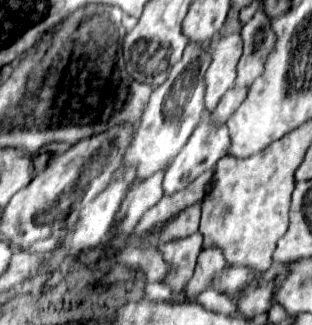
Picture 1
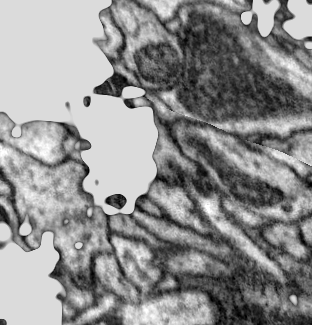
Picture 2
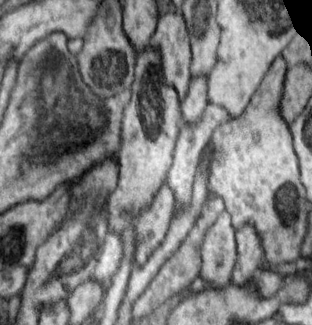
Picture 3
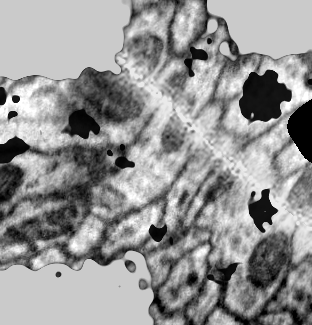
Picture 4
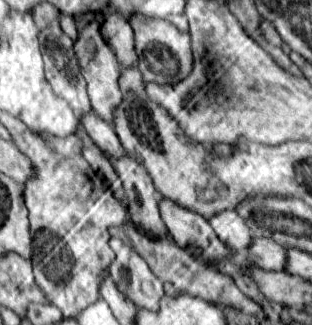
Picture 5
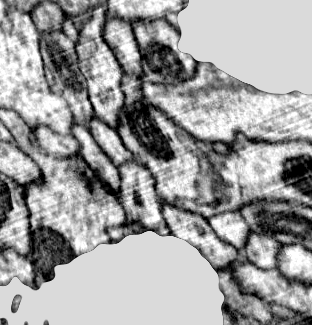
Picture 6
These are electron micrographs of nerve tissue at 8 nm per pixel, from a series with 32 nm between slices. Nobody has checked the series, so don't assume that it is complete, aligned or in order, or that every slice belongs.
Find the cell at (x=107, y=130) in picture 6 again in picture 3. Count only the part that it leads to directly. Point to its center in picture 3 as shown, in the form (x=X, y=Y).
(x=195, y=103)

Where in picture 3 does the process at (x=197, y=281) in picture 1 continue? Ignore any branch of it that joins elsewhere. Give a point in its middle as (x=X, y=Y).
(x=251, y=250)

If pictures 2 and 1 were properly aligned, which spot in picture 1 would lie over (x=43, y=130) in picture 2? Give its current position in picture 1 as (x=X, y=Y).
(x=251, y=121)

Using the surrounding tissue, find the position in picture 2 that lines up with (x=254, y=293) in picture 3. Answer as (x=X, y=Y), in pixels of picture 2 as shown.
(x=130, y=320)

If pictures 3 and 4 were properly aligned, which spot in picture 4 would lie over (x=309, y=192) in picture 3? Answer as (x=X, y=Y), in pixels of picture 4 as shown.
(x=293, y=256)

